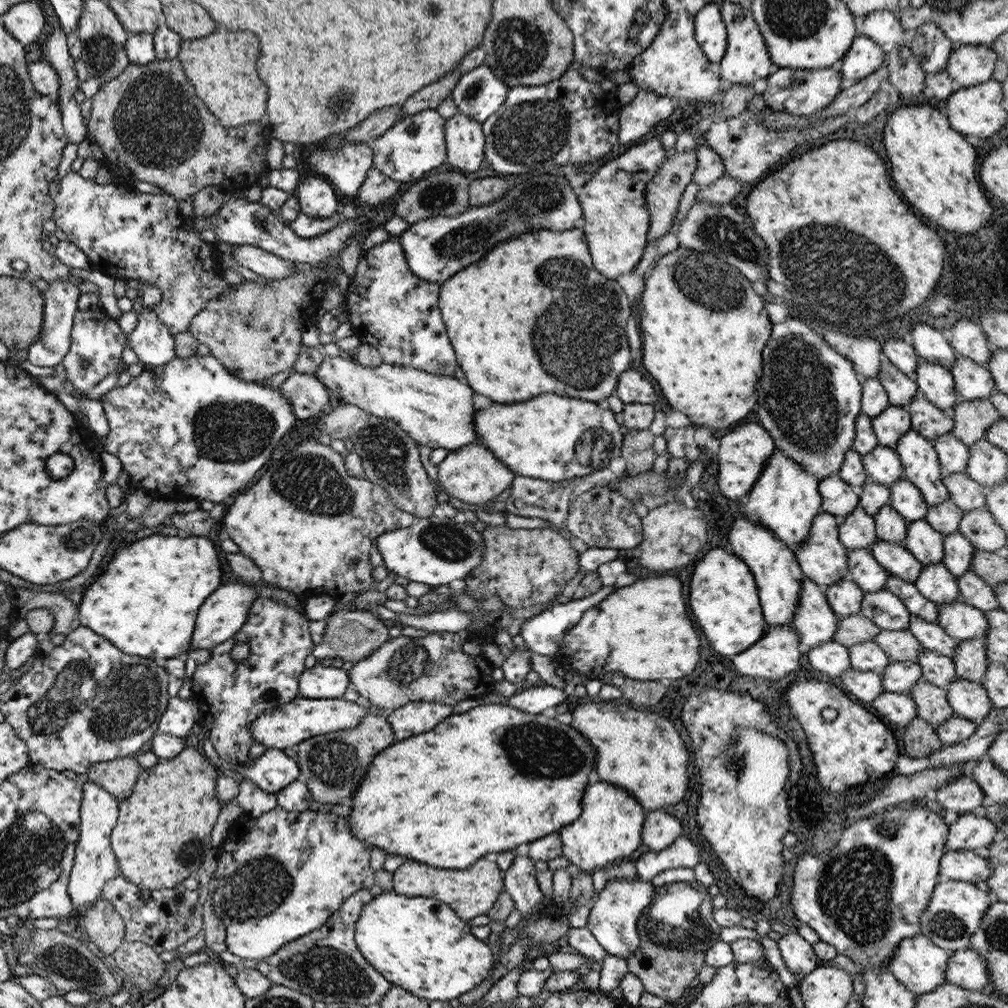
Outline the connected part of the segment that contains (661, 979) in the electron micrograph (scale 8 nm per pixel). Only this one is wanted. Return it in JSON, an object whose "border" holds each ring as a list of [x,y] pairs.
{"border":[[[671,882],[653,888],[653,896],[643,909],[639,920],[637,920],[637,931],[639,931],[639,946],[635,952],[627,954],[625,958],[628,972],[640,980],[644,992],[659,996],[663,1001],[673,1001],[679,998],[685,988],[697,979],[697,974],[703,966],[703,956],[709,950],[711,944],[719,941],[720,926],[713,920],[711,897],[703,888],[697,892],[687,882]]]}

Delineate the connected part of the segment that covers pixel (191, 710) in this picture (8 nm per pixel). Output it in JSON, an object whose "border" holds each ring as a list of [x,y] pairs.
{"border":[[[178,696],[168,698],[167,707],[159,722],[157,732],[160,734],[190,739],[191,726],[196,723],[198,717],[197,706],[192,702],[191,697],[182,700]]]}

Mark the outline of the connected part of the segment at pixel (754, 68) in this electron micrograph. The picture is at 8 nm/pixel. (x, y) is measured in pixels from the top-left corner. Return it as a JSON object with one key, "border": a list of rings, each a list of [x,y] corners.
{"border":[[[718,2],[721,20],[726,30],[726,48],[719,62],[719,78],[733,84],[753,84],[769,76],[771,61],[763,44],[763,37],[756,28],[747,3]]]}

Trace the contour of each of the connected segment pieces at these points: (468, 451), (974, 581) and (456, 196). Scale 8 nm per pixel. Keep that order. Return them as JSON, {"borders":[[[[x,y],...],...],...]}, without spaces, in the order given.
{"borders":[[[[465,444],[447,453],[437,466],[437,479],[444,493],[467,504],[484,504],[507,488],[515,475],[483,444]]],[[[971,569],[967,570],[965,574],[957,576],[955,581],[957,581],[960,600],[969,606],[982,610],[984,613],[999,609],[999,603],[993,595],[993,589]]],[[[454,171],[434,172],[417,181],[410,182],[409,189],[395,204],[394,216],[405,220],[410,226],[419,220],[426,220],[435,216],[456,216],[470,208],[467,195],[468,184],[468,178],[459,176]]]]}

